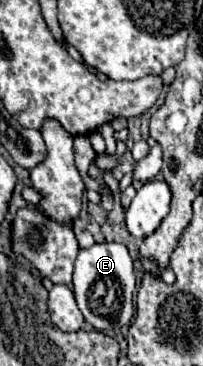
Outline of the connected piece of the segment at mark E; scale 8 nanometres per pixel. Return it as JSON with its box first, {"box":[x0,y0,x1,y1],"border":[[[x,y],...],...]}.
{"box":[72,242,136,330],"border":[[[100,242],[90,248],[82,248],[74,262],[72,288],[86,322],[96,330],[128,326],[132,318],[132,294],[136,290],[136,276],[128,248],[120,242]]]}

